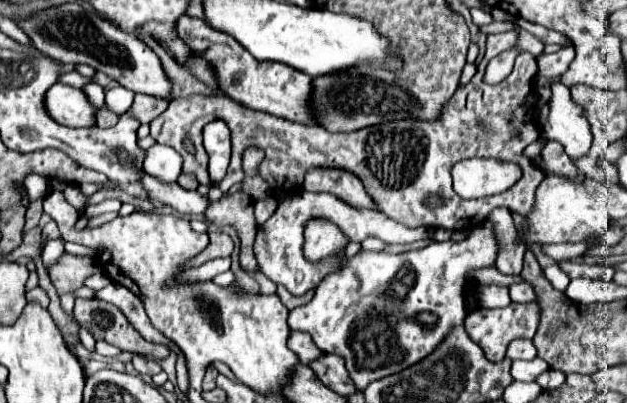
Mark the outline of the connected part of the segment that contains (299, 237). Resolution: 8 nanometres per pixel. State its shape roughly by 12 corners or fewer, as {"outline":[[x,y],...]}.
{"outline":[[298,190],[258,226],[258,270],[290,294],[338,272],[336,254],[310,262],[304,226],[334,222],[350,242],[432,238],[332,194]]}

